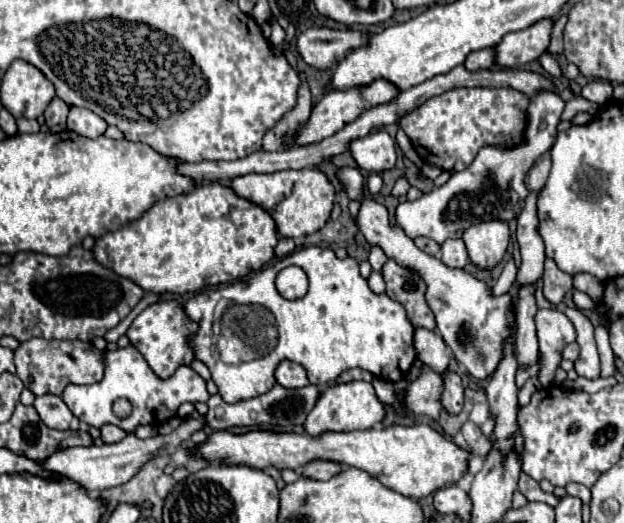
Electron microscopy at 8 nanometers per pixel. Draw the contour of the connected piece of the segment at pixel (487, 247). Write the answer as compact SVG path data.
M500 220L474 224L464 230L462 240L466 244L472 264L482 270L492 270L506 254L510 242L508 224Z

